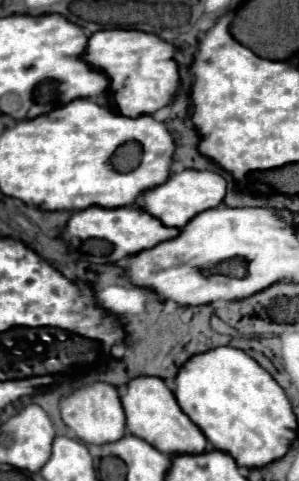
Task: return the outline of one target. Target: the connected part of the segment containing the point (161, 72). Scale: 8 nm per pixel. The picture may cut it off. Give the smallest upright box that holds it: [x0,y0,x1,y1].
[84,29,180,117]

